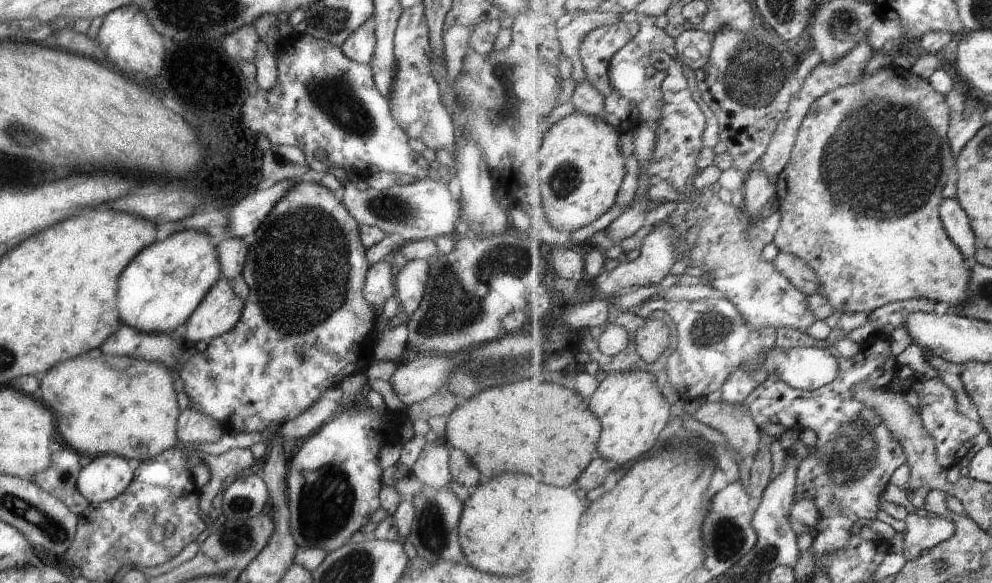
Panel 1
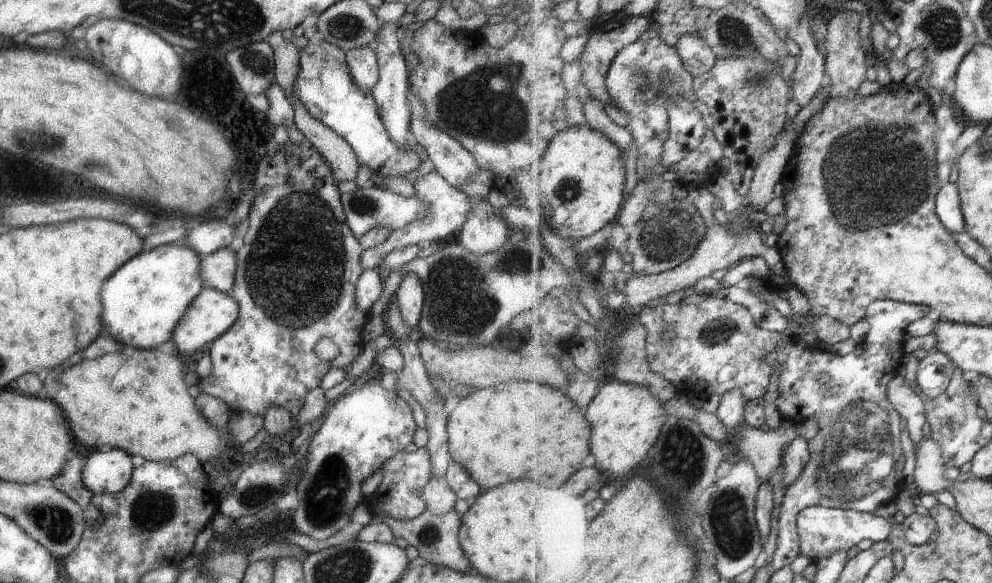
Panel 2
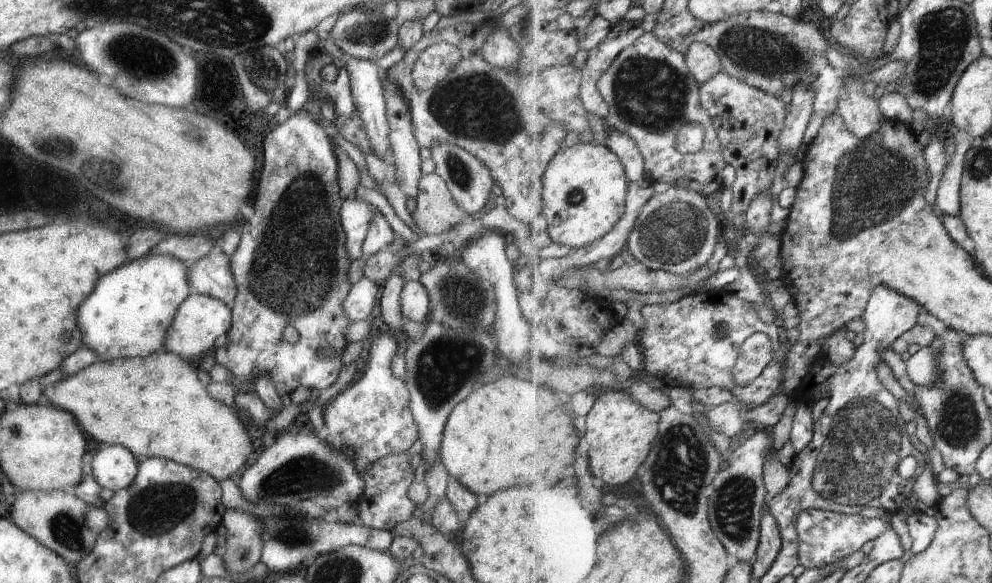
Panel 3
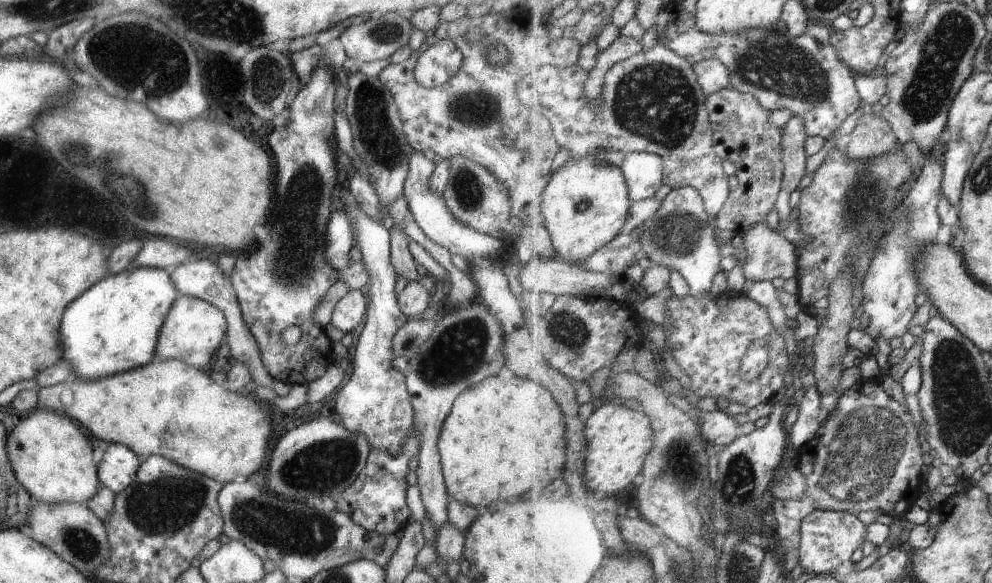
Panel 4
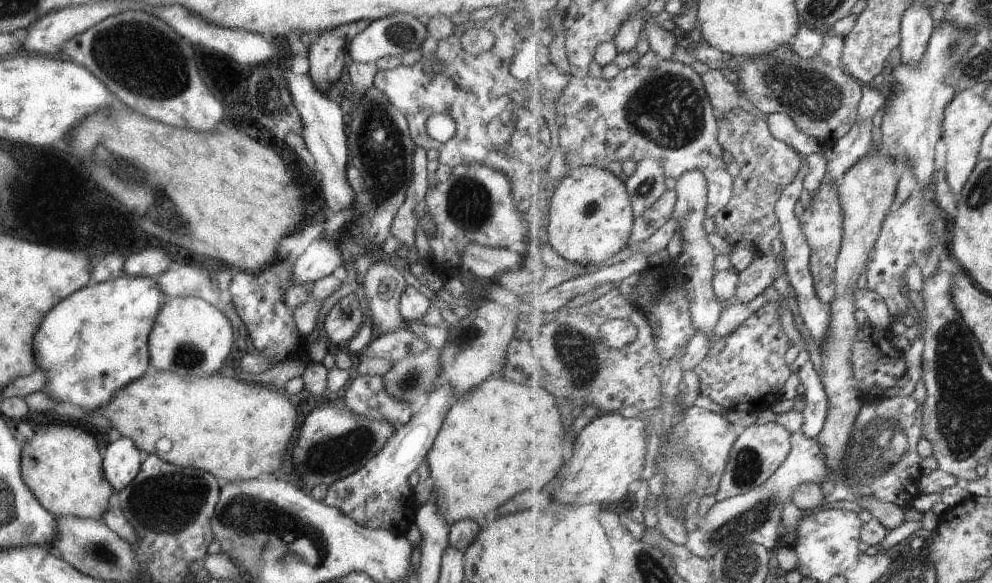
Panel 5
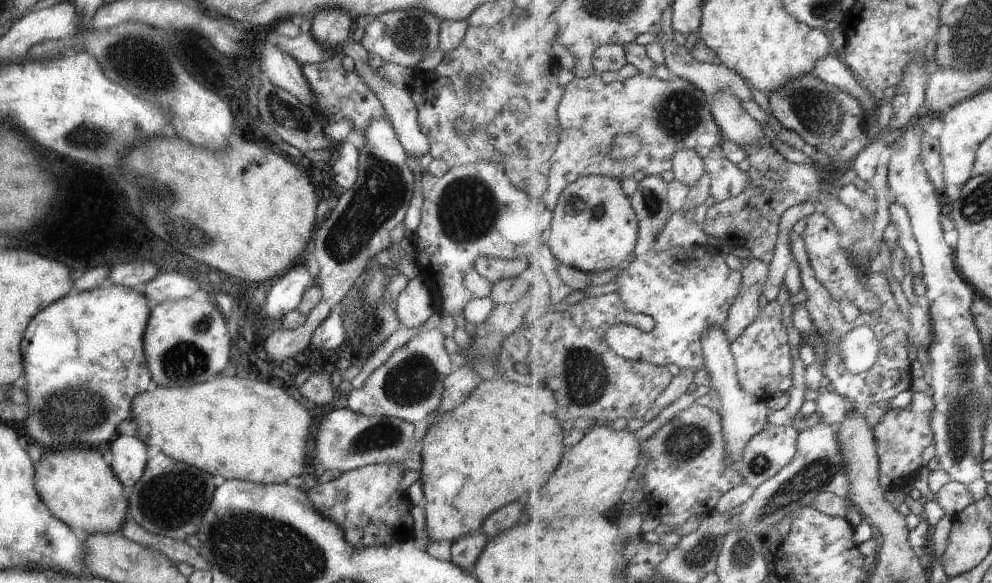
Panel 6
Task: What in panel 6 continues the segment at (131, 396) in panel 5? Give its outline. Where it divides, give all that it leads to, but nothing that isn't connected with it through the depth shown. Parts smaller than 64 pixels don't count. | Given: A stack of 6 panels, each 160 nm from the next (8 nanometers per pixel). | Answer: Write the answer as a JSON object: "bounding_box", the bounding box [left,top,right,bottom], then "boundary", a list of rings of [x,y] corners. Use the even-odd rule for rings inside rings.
{"bounding_box":[131,375,309,484],"boundary":[[[216,375],[213,379],[201,384],[193,384],[192,386],[177,386],[177,388],[163,388],[163,386],[151,386],[141,394],[135,394],[131,400],[131,419],[138,425],[135,436],[143,442],[147,447],[157,446],[162,454],[170,457],[176,462],[203,470],[208,474],[223,476],[223,478],[241,478],[241,480],[251,480],[257,484],[281,484],[285,483],[291,477],[299,477],[305,468],[305,460],[307,460],[307,436],[309,436],[309,414],[307,410],[301,406],[301,402],[289,397],[285,391],[271,386],[266,381],[253,381],[238,379],[233,376]]]}

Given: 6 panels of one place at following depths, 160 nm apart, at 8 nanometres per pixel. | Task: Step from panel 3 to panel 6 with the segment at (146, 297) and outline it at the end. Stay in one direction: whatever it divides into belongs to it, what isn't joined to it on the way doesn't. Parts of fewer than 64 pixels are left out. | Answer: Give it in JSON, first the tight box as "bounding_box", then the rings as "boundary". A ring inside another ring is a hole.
{"bounding_box":[19,285,152,451],"boundary":[[[103,285],[87,292],[67,294],[31,318],[19,346],[22,389],[27,404],[23,443],[40,444],[47,451],[65,448],[97,450],[102,443],[113,440],[119,423],[132,420],[129,408],[133,396],[152,386],[142,348],[149,312],[140,289]]]}

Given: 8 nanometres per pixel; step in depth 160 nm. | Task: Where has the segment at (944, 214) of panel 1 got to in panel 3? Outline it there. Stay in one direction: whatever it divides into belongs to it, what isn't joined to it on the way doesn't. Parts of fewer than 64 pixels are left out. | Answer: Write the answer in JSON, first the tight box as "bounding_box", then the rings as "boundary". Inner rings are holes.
{"bounding_box":[937,145,969,216],"boundary":[[[962,145],[955,147],[954,152],[949,155],[947,170],[938,189],[937,205],[950,216],[961,215],[960,192],[969,149]]]}

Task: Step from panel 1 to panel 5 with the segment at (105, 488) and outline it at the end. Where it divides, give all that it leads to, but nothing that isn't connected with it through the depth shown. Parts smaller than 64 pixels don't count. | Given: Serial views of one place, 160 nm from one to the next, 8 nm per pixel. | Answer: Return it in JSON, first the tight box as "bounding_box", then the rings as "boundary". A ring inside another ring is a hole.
{"bounding_box":[103,437,141,491],"boundary":[[[120,437],[105,448],[103,473],[115,491],[122,490],[135,478],[141,467],[139,450],[129,438]]]}

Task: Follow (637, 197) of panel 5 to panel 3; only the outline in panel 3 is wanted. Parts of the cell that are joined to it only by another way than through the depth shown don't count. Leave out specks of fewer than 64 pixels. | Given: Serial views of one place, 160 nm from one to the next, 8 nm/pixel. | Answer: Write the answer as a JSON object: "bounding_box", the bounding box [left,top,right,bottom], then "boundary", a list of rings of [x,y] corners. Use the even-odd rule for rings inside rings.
{"bounding_box":[606,130,648,184],"boundary":[[[610,130],[608,133],[608,141],[606,146],[621,160],[624,164],[625,172],[628,174],[630,184],[643,184],[648,181],[645,178],[647,170],[645,170],[645,158],[641,154],[637,144],[633,142],[633,138],[629,138],[627,134],[619,134],[619,130]]]}

